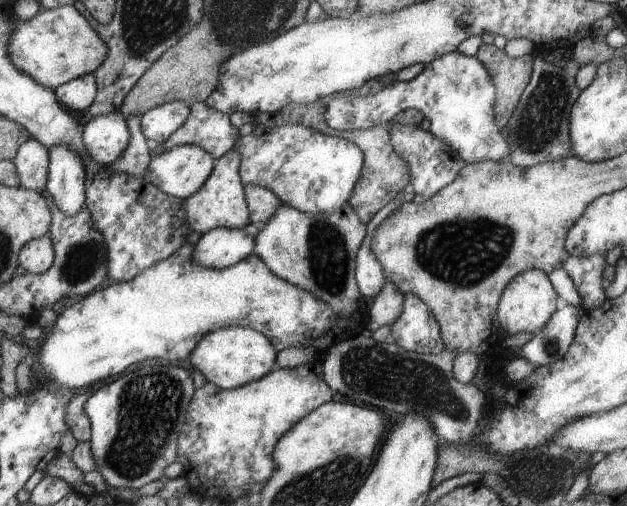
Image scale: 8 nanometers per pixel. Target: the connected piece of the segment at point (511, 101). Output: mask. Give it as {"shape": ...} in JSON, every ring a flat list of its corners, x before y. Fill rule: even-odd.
{"shape":[[482,44,475,57,484,64,496,88,496,123,501,128,508,126,509,119,529,82,534,56,529,54,513,58,493,44]]}

